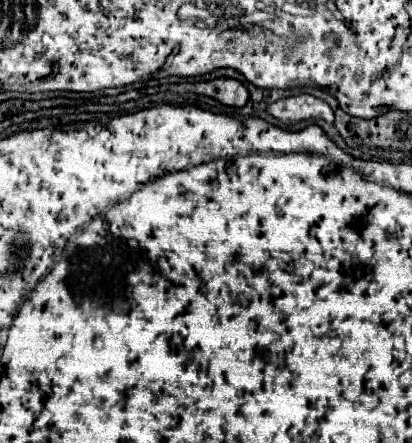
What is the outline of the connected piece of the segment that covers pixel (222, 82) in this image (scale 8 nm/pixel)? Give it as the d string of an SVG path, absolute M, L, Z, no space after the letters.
M214 78L206 82L196 82L194 92L212 96L222 104L236 106L236 108L242 108L248 102L248 90L244 88L242 82L234 78Z

